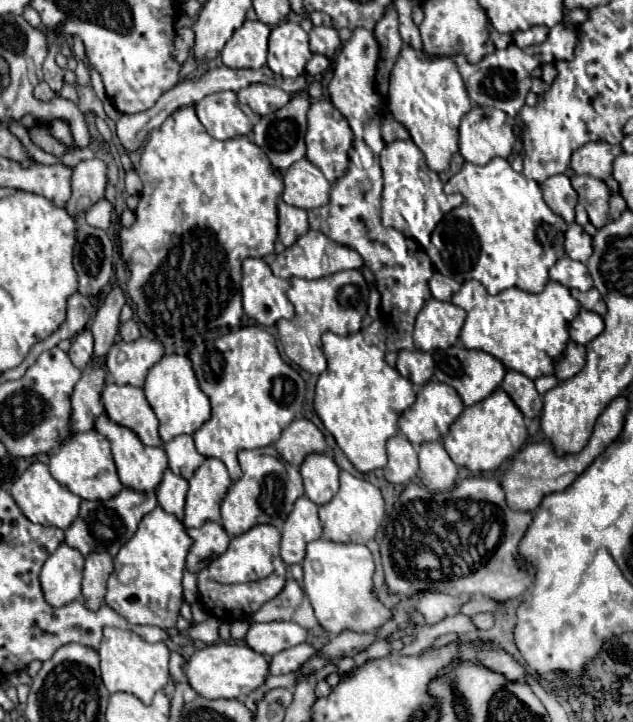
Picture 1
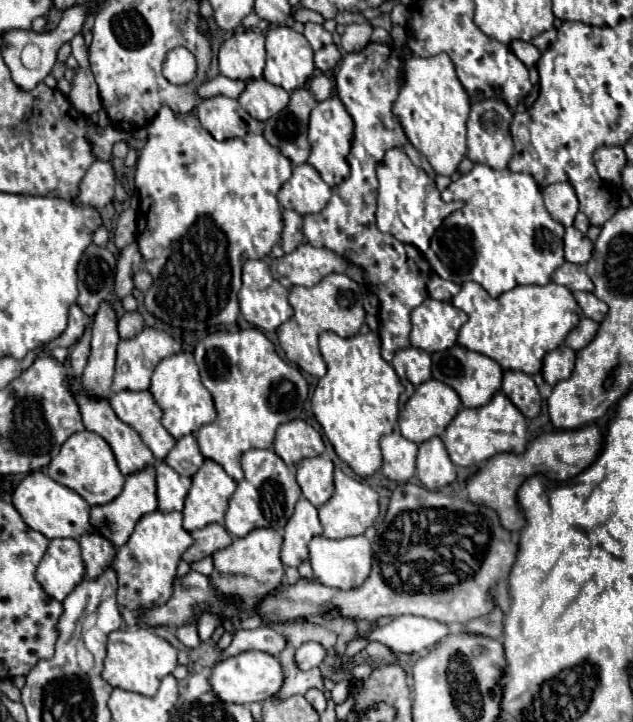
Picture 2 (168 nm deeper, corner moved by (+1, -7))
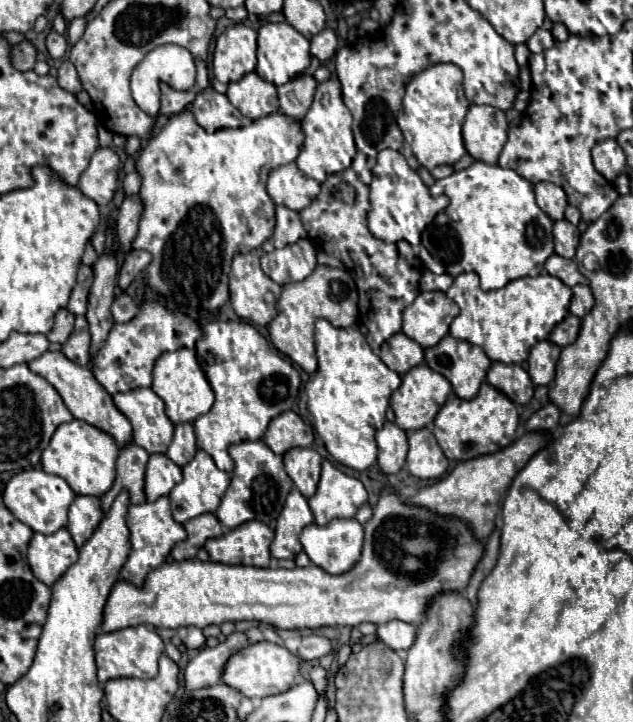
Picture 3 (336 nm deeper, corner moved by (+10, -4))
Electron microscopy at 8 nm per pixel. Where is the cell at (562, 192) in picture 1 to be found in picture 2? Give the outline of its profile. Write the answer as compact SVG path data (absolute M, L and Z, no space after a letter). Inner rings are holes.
M551 184L547 188L541 190L543 198L545 198L545 206L549 210L549 214L553 216L553 220L561 222L563 226L573 226L575 214L577 214L577 196L575 190L571 188L571 184Z

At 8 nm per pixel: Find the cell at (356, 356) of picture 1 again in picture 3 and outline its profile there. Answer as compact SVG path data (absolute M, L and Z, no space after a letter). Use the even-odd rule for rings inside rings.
M318 319L314 341L318 369L310 375L300 396L300 414L310 421L338 463L364 471L376 461L378 447L374 433L384 425L390 393L398 389L400 375L382 363L358 327L338 329L326 319Z

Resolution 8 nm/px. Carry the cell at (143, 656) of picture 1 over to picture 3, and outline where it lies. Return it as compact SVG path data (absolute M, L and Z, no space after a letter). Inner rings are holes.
M146 625L126 627L120 631L110 633L98 633L96 643L96 665L98 665L98 679L100 683L106 683L110 679L154 679L158 673L158 659L164 653L164 641L158 637L158 633Z

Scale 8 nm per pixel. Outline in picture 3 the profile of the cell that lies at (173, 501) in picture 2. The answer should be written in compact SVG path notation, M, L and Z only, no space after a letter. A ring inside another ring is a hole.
M156 453L150 455L148 467L146 467L146 501L156 501L158 497L164 497L170 493L174 485L182 481L182 469L174 465L166 455Z

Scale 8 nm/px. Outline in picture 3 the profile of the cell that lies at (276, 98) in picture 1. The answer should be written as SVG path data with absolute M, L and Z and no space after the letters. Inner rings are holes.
M254 71L228 85L230 103L248 119L260 119L278 111L276 87L260 79Z

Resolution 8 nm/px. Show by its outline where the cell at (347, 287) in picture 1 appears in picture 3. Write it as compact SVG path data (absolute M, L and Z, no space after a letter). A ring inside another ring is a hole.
M318 265L308 279L304 279L300 283L284 285L276 307L278 307L278 315L268 325L272 345L280 353L290 357L296 365L300 365L306 373L314 373L316 371L314 323L316 323L316 319L328 319L336 327L354 325L358 319L356 283L346 269L334 269L334 267Z

